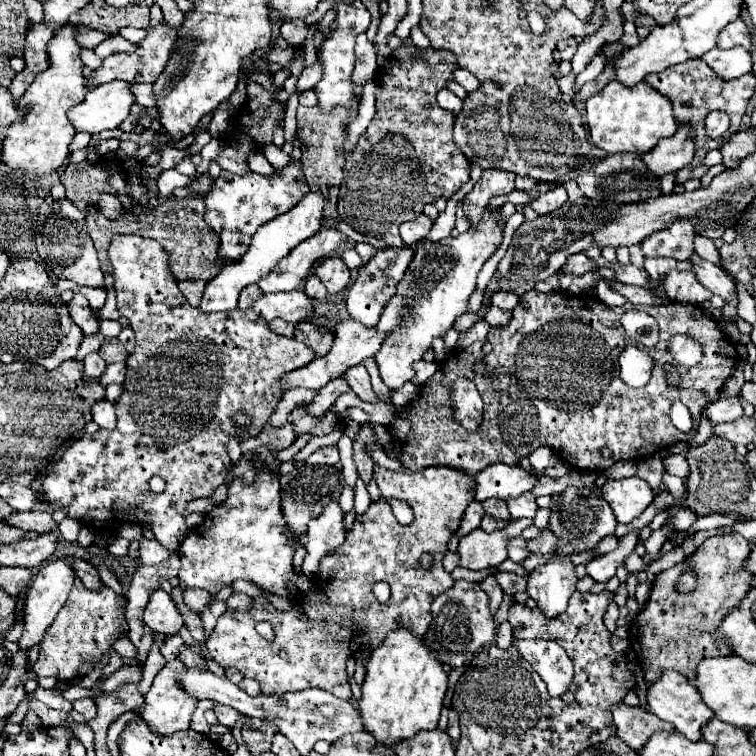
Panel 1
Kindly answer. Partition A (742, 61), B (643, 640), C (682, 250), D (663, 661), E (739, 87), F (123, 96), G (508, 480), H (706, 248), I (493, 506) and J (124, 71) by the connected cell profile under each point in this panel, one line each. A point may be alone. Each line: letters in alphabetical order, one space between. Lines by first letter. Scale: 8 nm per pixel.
A
B D
C
E
F
G
H
I
J

